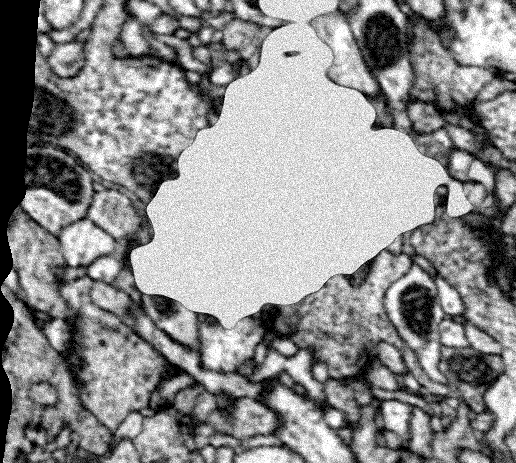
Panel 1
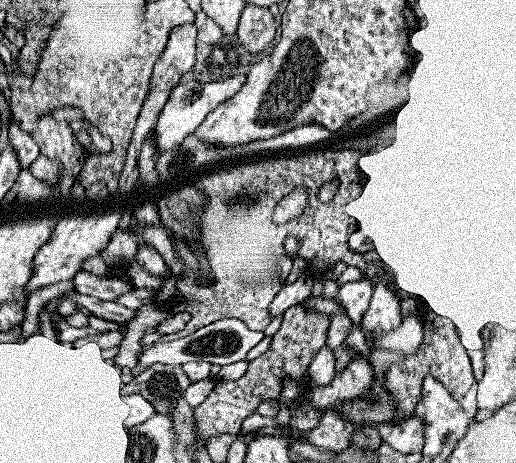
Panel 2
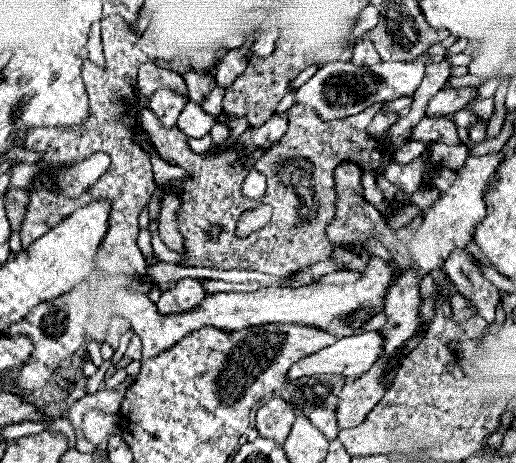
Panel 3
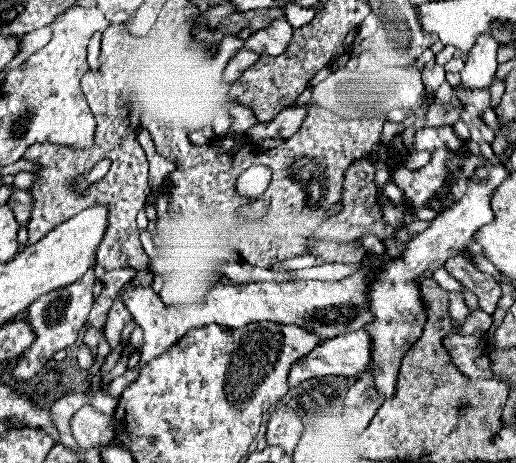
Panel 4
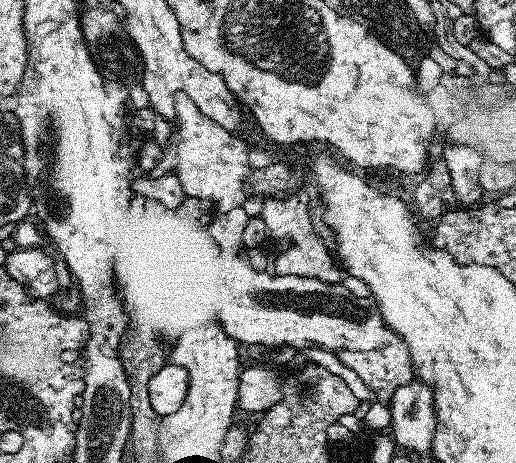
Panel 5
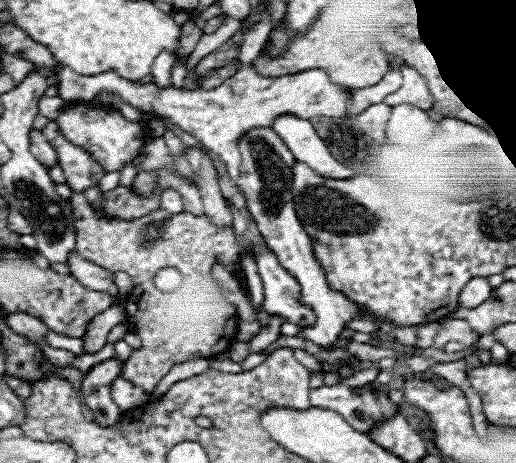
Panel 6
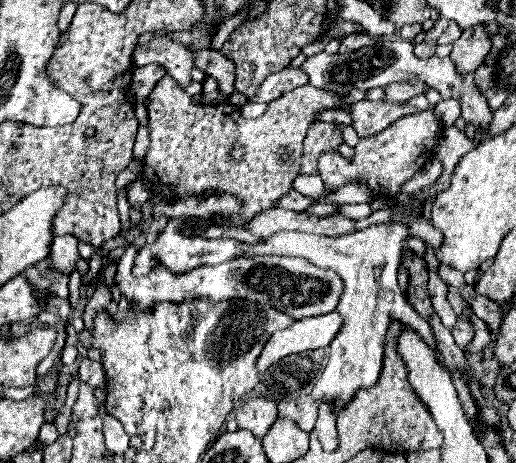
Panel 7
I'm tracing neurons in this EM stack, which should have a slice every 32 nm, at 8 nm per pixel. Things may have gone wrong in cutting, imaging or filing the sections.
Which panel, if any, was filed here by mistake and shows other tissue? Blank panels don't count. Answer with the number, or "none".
5

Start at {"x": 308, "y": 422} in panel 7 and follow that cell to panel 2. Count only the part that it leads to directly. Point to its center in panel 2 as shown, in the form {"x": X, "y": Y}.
{"x": 208, "y": 30}

